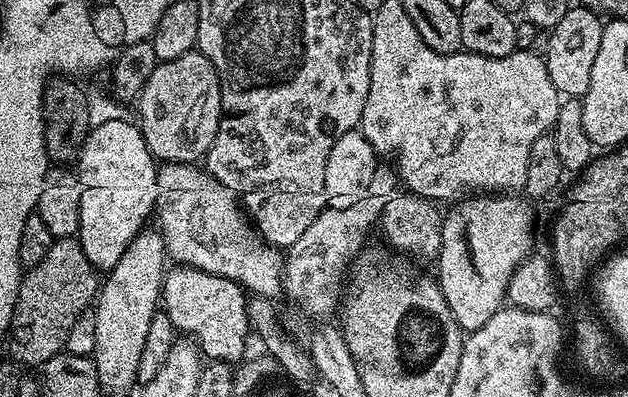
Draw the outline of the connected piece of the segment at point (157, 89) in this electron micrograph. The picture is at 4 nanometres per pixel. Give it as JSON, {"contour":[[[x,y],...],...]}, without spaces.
{"contour":[[[199,50],[182,54],[182,58],[159,61],[154,74],[150,74],[149,80],[146,81],[146,86],[142,86],[142,94],[138,98],[139,104],[140,132],[157,161],[165,164],[196,164],[207,157],[210,146],[218,134],[220,113],[224,107],[220,97],[220,75]]]}

